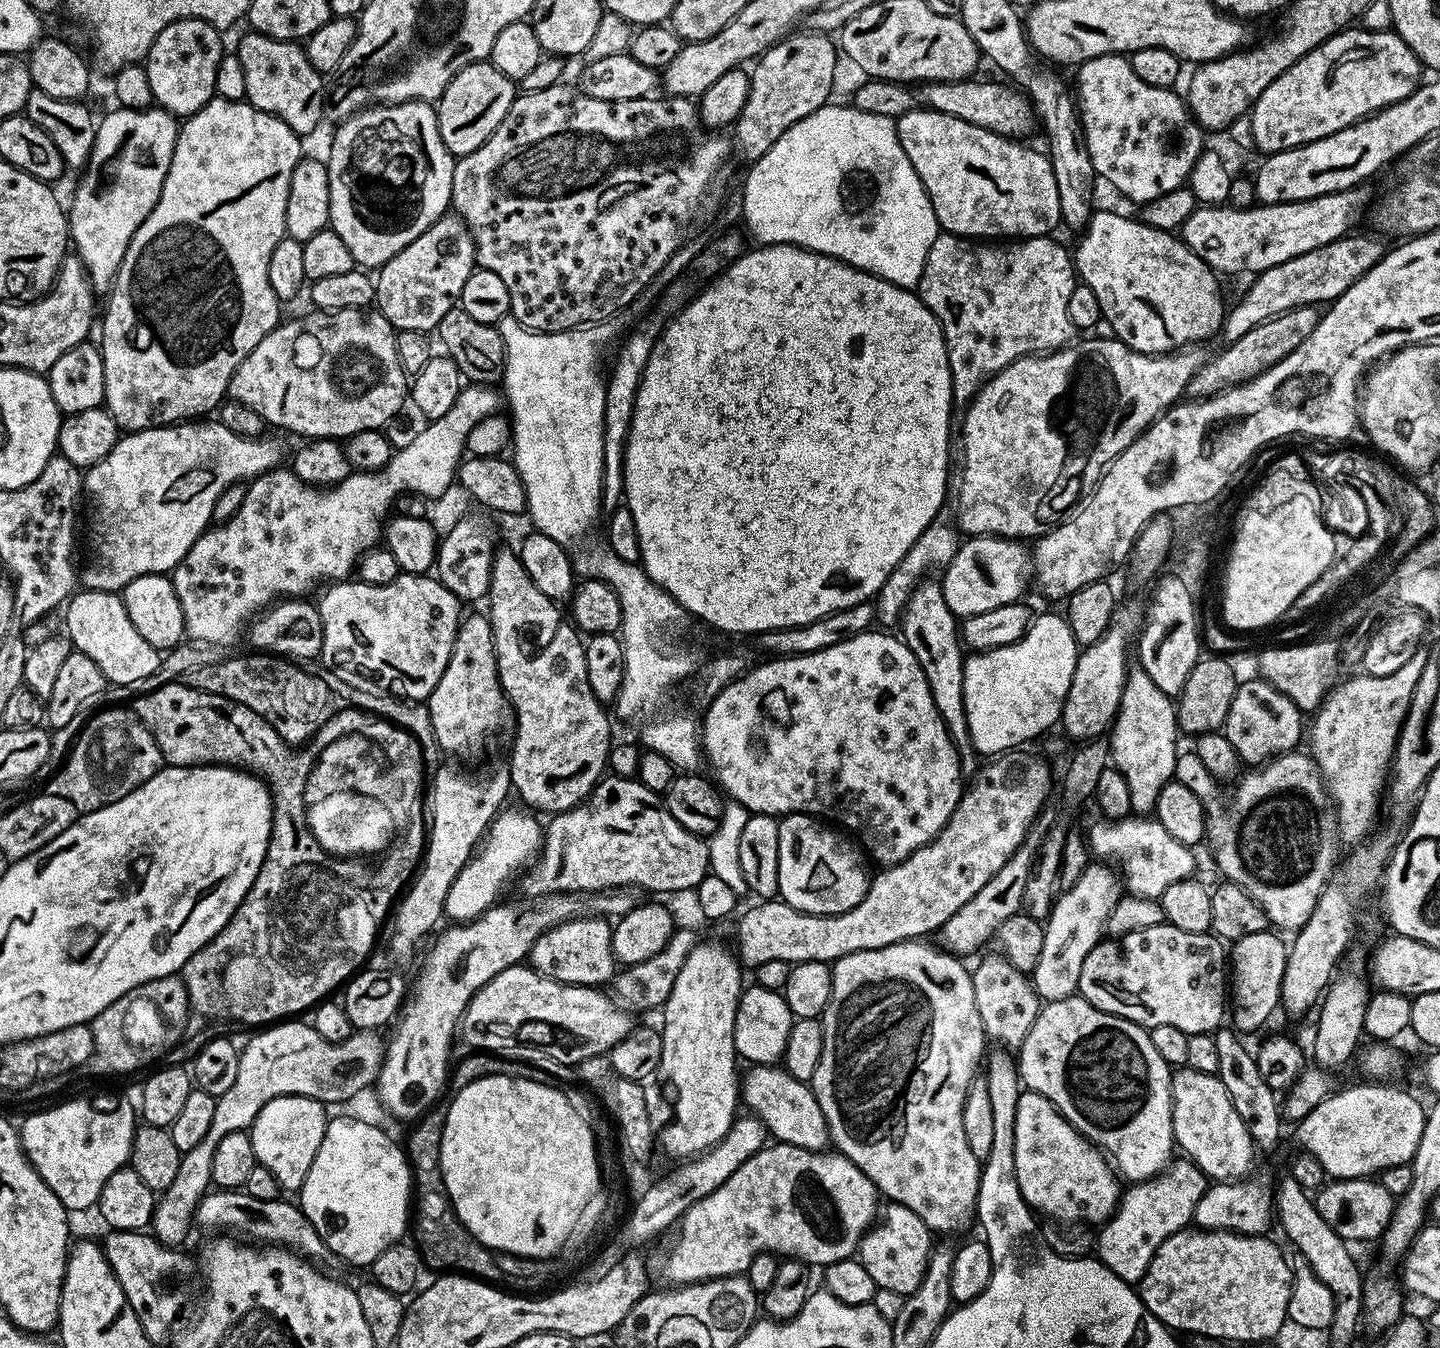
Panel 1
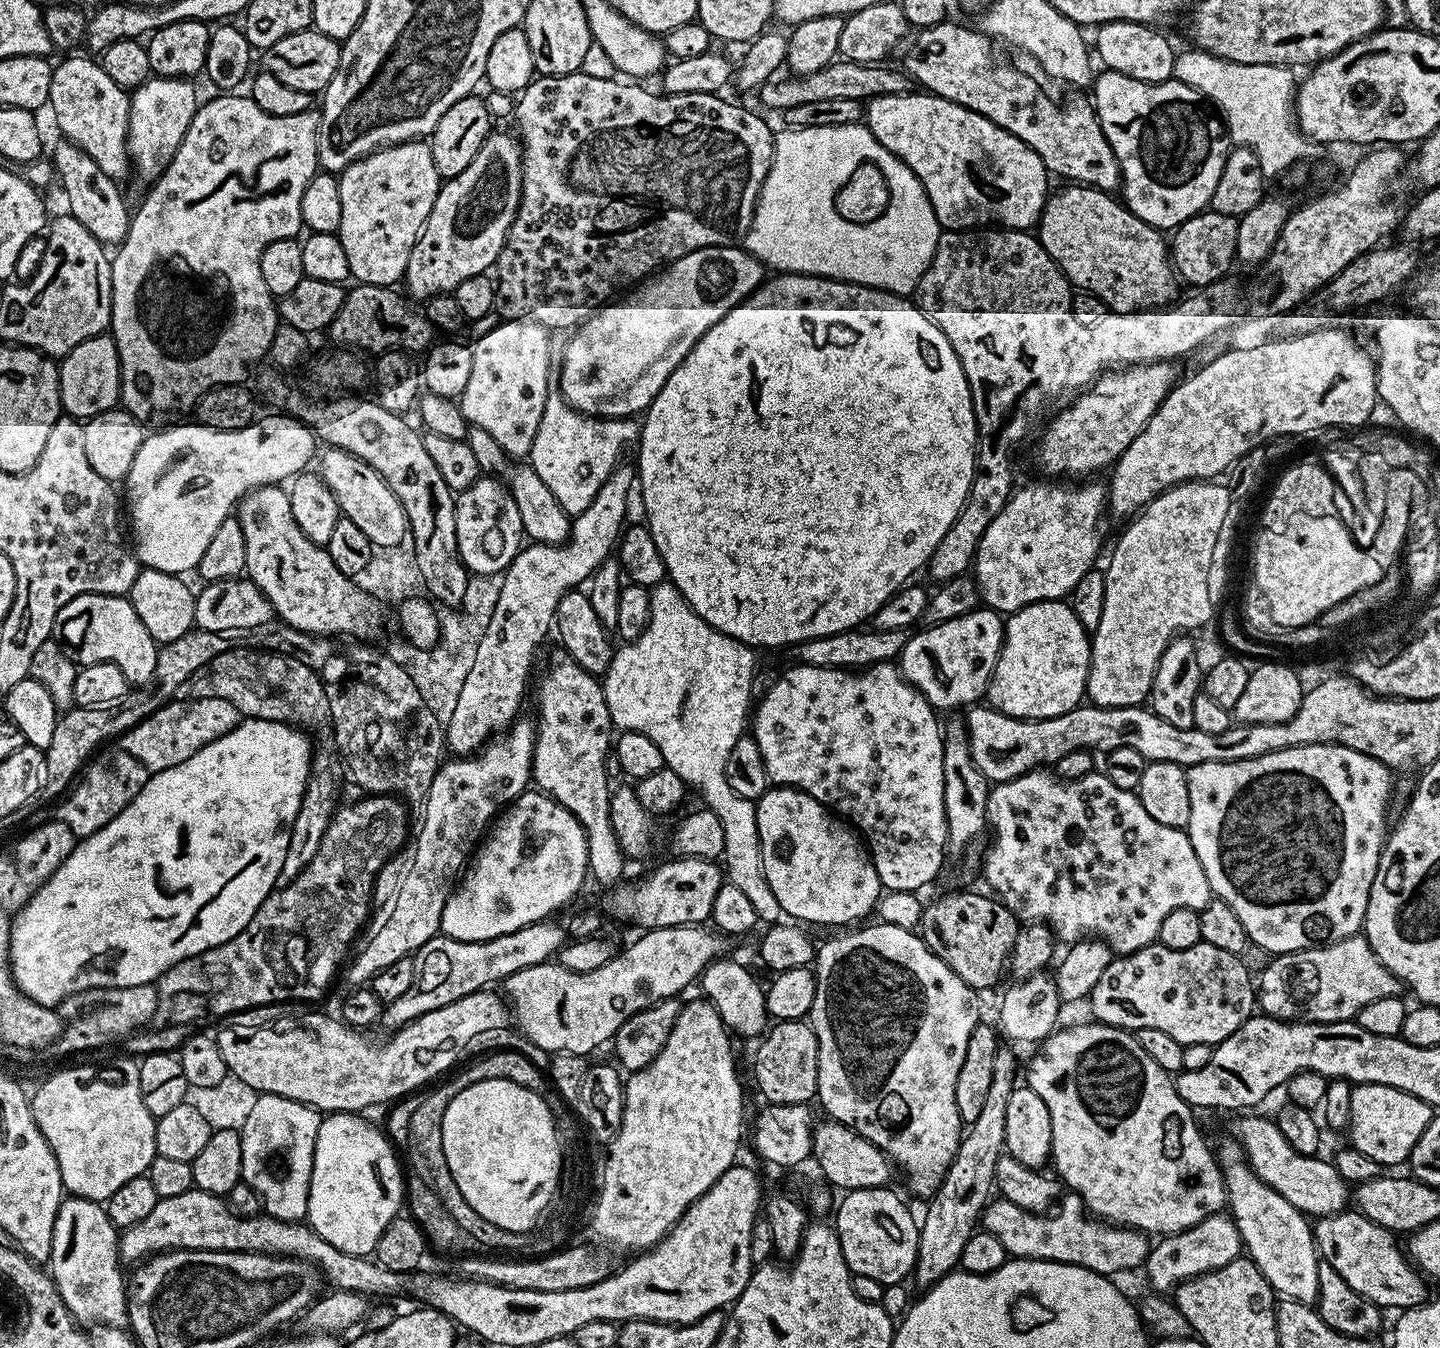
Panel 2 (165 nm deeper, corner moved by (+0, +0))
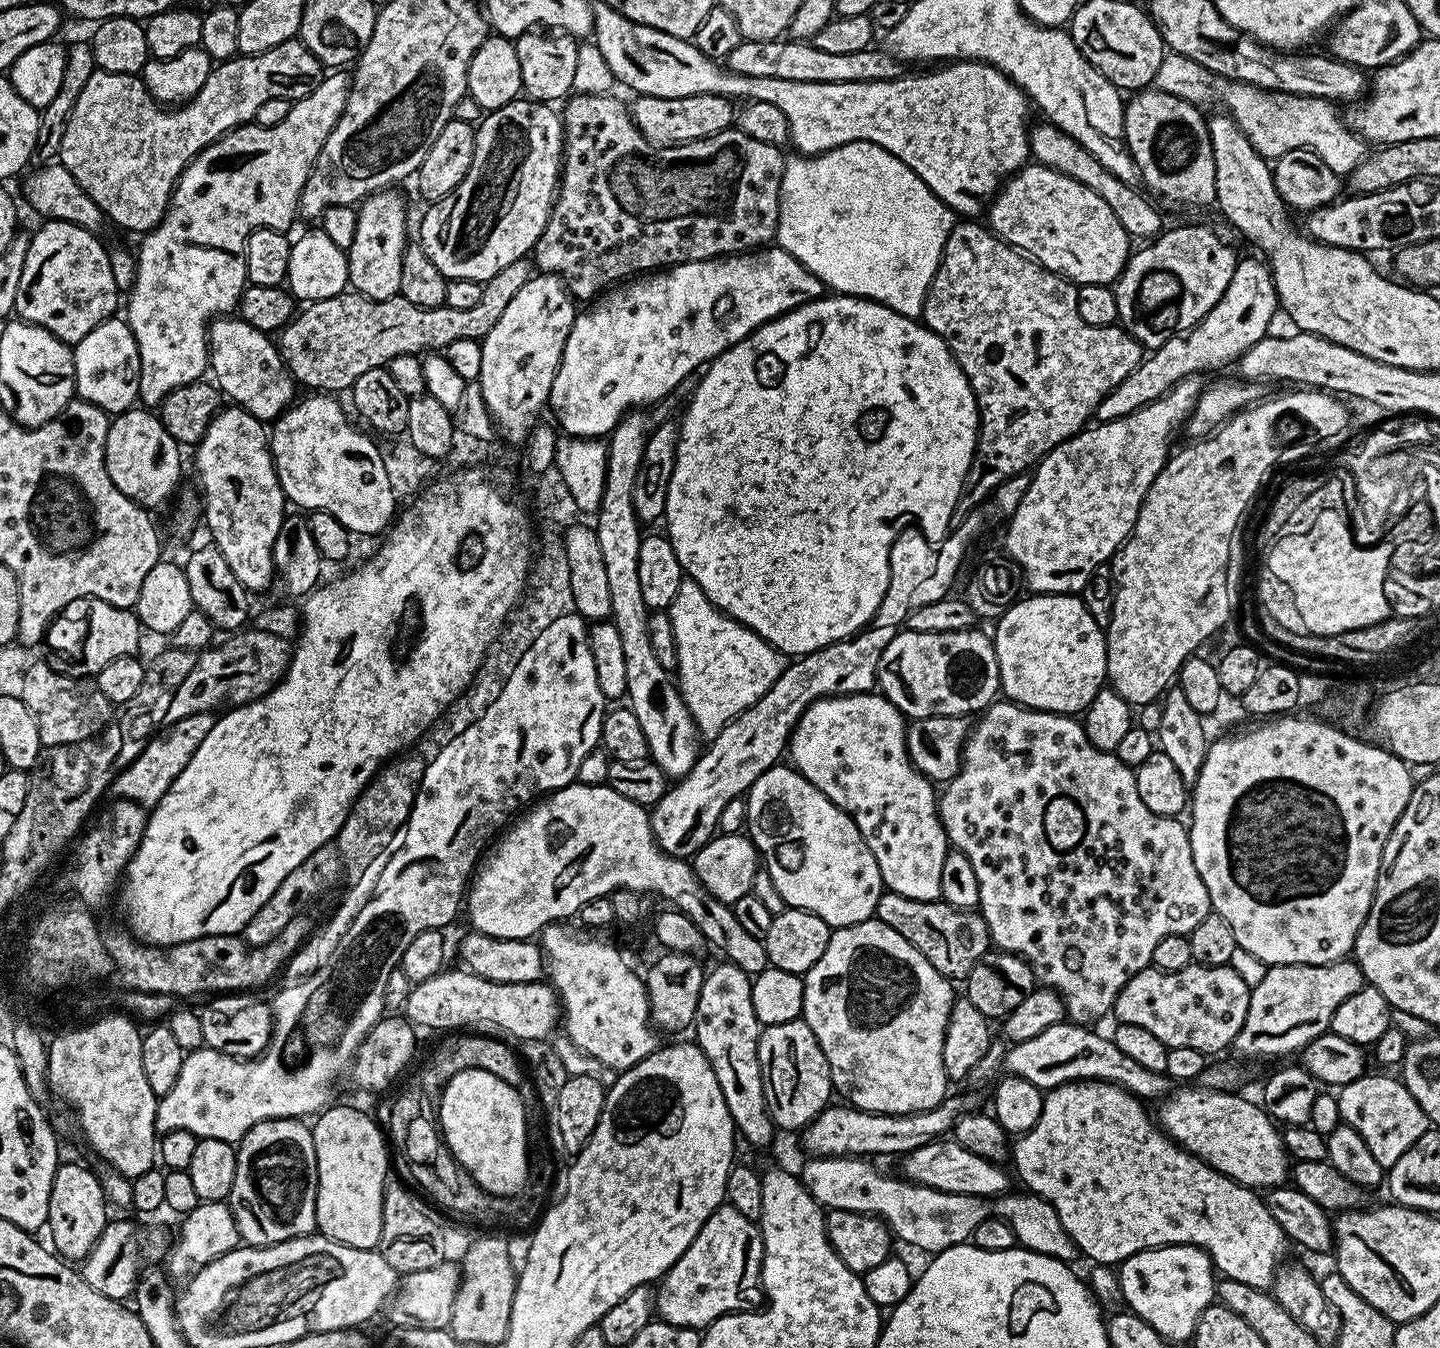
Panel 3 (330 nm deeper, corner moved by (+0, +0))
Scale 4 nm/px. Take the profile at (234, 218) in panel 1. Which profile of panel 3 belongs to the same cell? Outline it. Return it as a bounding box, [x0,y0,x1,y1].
[126,70,349,406]

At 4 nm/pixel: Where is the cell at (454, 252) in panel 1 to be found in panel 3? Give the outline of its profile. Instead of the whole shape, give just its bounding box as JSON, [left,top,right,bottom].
[418,98,564,282]

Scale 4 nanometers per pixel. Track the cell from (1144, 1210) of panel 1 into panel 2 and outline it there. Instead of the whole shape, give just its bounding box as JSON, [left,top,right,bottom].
[983,1194,1149,1278]

